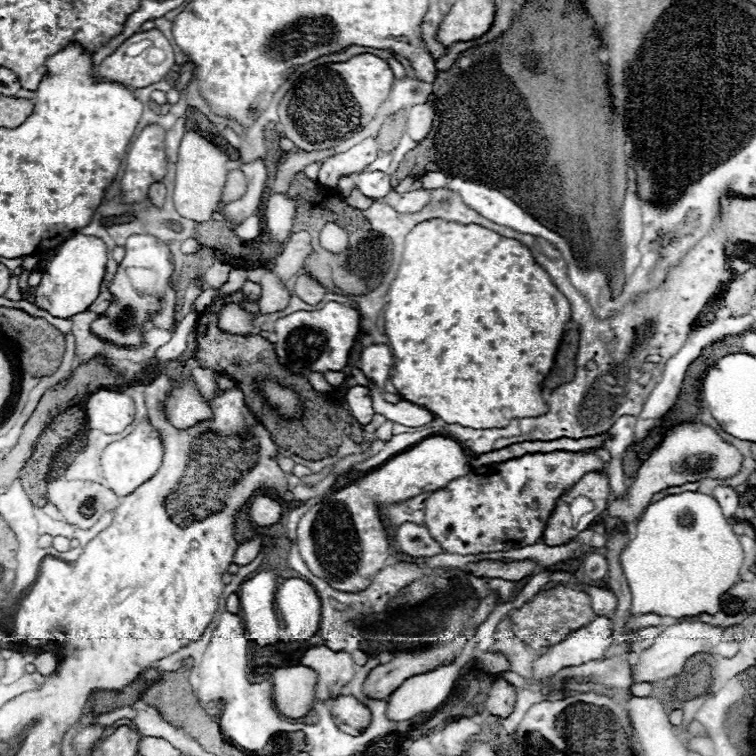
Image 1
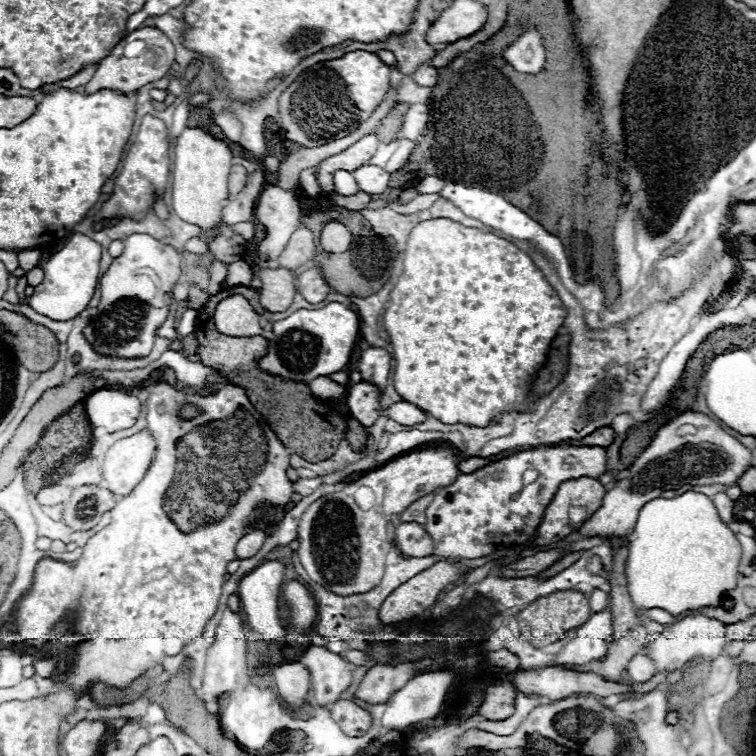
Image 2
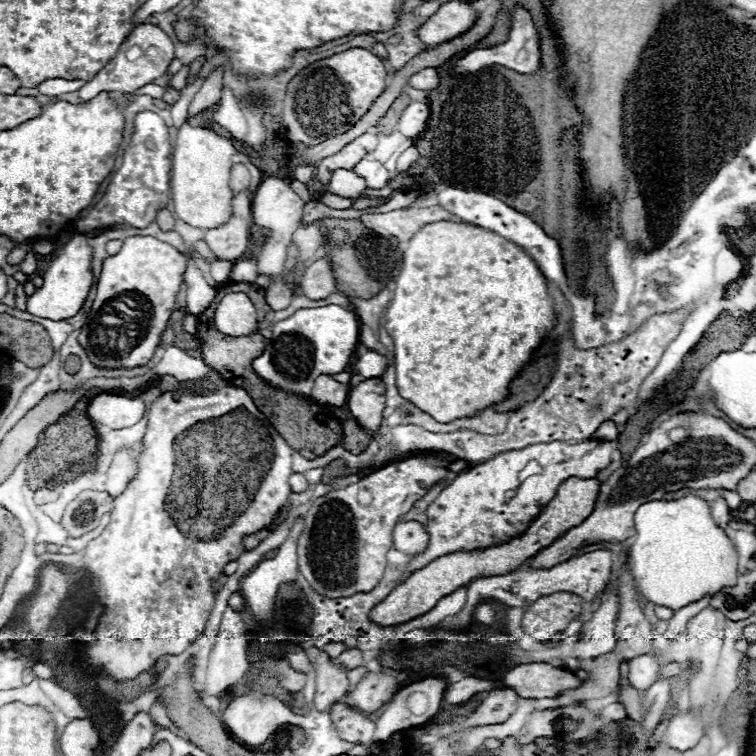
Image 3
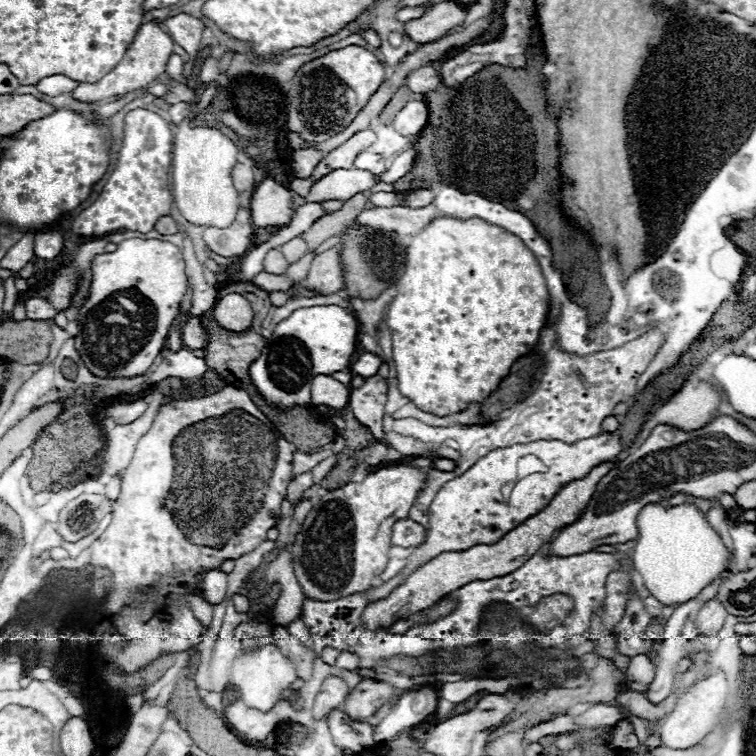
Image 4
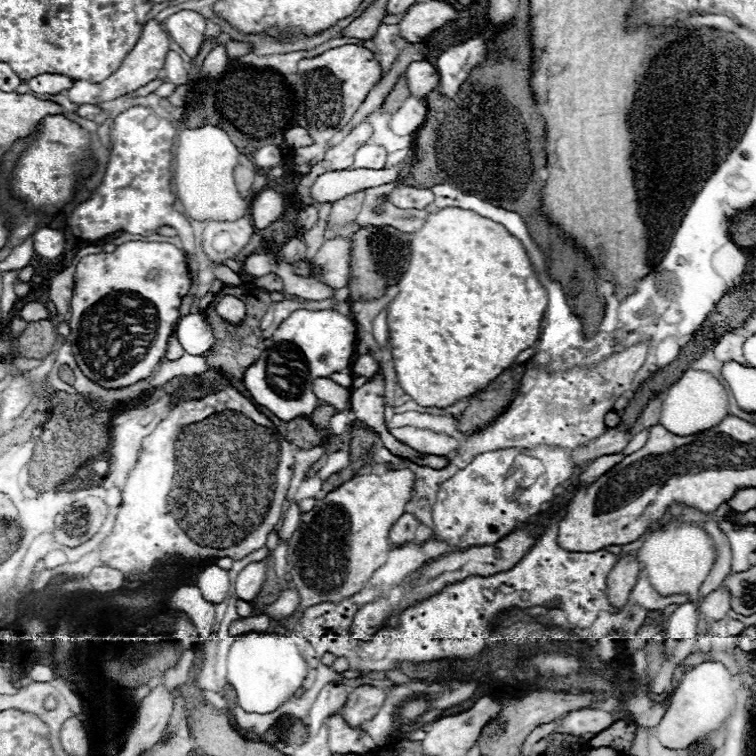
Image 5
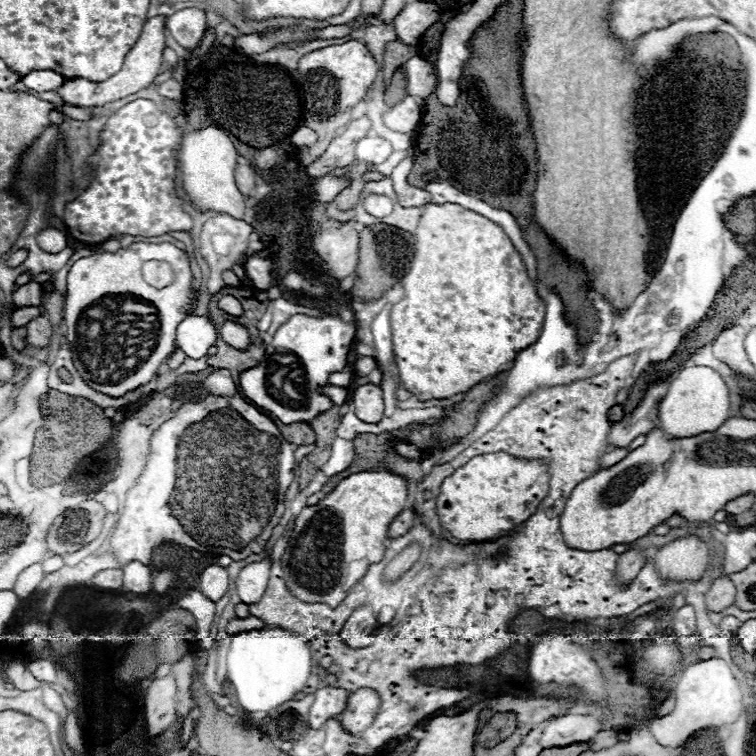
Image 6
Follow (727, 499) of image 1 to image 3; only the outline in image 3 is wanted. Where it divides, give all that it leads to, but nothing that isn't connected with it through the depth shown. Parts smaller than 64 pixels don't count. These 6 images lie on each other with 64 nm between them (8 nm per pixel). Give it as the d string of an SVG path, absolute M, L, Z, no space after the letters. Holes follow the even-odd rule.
M718 498L718 500L712 504L710 514L714 516L714 522L716 522L720 528L726 528L726 524L730 522L730 508L726 506L724 498Z

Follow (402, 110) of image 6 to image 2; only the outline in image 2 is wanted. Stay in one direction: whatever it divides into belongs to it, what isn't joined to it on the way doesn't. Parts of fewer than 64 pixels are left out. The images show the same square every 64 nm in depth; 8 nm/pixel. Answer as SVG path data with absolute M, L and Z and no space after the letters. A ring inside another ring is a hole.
M412 104L402 122L402 136L410 140L420 140L426 132L426 124L430 118L428 104Z

